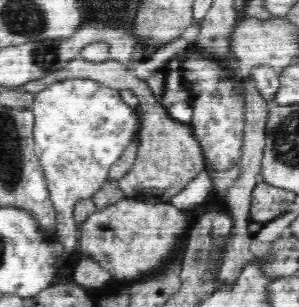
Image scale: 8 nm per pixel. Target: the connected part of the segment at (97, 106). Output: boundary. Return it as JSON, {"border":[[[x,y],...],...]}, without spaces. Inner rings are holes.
{"border":[[[65,79],[60,83],[54,83],[47,89],[36,94],[36,103],[31,106],[34,114],[34,147],[36,156],[43,168],[49,194],[56,210],[56,233],[54,239],[64,246],[64,257],[78,251],[79,238],[78,226],[74,220],[75,203],[84,198],[92,198],[103,186],[109,177],[112,165],[119,161],[128,144],[136,137],[139,131],[139,111],[132,110],[122,101],[120,93],[116,89],[106,87],[93,79]]]}

